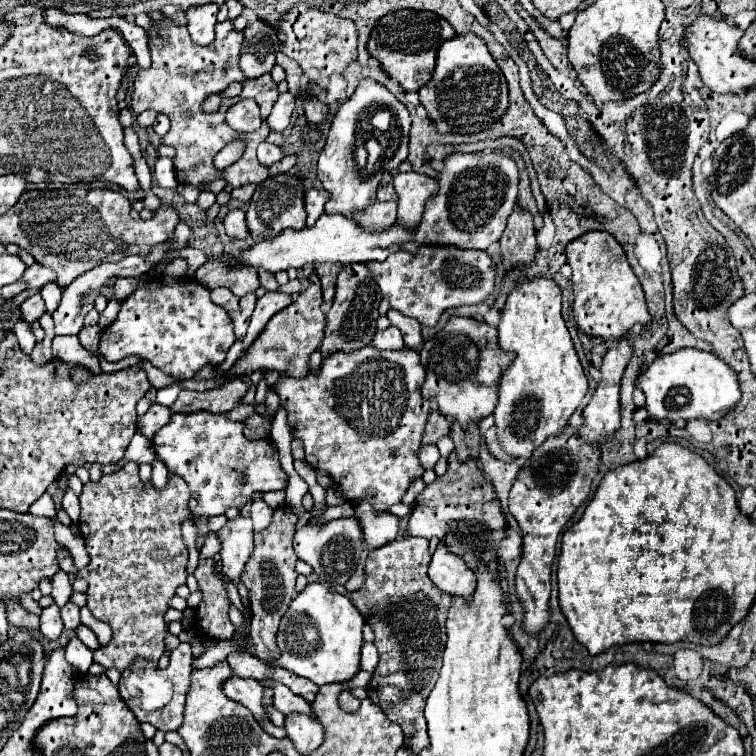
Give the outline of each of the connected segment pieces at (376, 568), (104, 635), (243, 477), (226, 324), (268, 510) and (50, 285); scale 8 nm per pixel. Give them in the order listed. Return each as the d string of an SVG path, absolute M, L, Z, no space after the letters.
M407 536L389 542L369 552L365 584L349 592L367 624L373 626L375 646L379 650L379 664L367 686L367 696L389 720L403 728L405 742L415 754L429 744L423 708L439 676L445 648L445 620L451 606L451 596L441 592L427 574L429 560L431 552L425 538Z
M86 606L80 609L80 621L94 632L101 646L107 645L110 642L112 638L111 627L109 624L93 617Z
M193 412L173 414L169 424L153 436L153 448L159 460L171 474L181 476L191 490L189 510L193 516L217 516L227 508L243 508L255 492L285 490L289 484L287 472L281 468L279 452L273 440L249 440L243 434L245 426L233 422L225 412Z
M153 278L149 284L137 288L129 298L121 302L121 312L115 318L115 322L103 330L99 350L109 362L117 362L125 356L141 356L161 368L163 372L187 380L193 378L195 372L199 372L205 364L213 362L215 366L223 364L227 350L235 342L233 324L229 320L229 314L211 300L209 288L201 286L195 278Z
M255 498L253 500L251 512L253 512L253 530L255 532L261 532L261 530L265 530L271 524L273 508L263 498Z
M47 282L43 288L41 288L41 296L45 300L45 306L47 306L47 312L53 312L61 300L61 288L55 284L55 282Z

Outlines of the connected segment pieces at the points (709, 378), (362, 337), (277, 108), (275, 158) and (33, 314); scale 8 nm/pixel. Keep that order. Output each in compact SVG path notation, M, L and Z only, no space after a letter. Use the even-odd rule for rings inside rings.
M681 348L673 354L663 354L641 372L637 388L643 390L647 402L645 408L653 420L719 420L741 400L741 388L737 372L721 362L713 352L697 348Z
M349 264L337 276L337 292L331 310L327 312L327 328L321 344L321 354L327 358L333 352L355 352L371 344L377 328L375 322L379 318L377 306L381 302L381 292L373 280L369 280L369 272L363 264Z
M283 92L277 102L273 104L273 110L267 118L267 126L275 132L283 132L289 122L291 122L291 114L293 114L293 108L295 108L295 94L291 92Z
M263 142L263 144L257 148L257 156L259 156L261 164L271 166L271 164L279 162L285 154L283 154L281 146L275 146L275 144L269 144L269 142Z
M33 294L31 298L27 298L23 304L21 304L21 316L25 322L35 322L43 316L43 300L39 294Z

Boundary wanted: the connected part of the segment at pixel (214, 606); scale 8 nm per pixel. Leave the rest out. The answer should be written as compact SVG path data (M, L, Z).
M213 558L201 560L193 576L203 590L203 602L197 606L195 614L197 628L203 636L209 636L213 640L229 638L233 634L233 624L227 616L229 598L223 580L213 574Z

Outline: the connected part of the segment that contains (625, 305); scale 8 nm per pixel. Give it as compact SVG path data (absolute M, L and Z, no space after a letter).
M603 230L587 232L567 244L567 262L573 270L571 288L575 292L573 318L577 326L587 336L597 336L603 340L619 340L635 324L647 326L651 316L647 312L645 296L637 276L633 274L621 244Z

